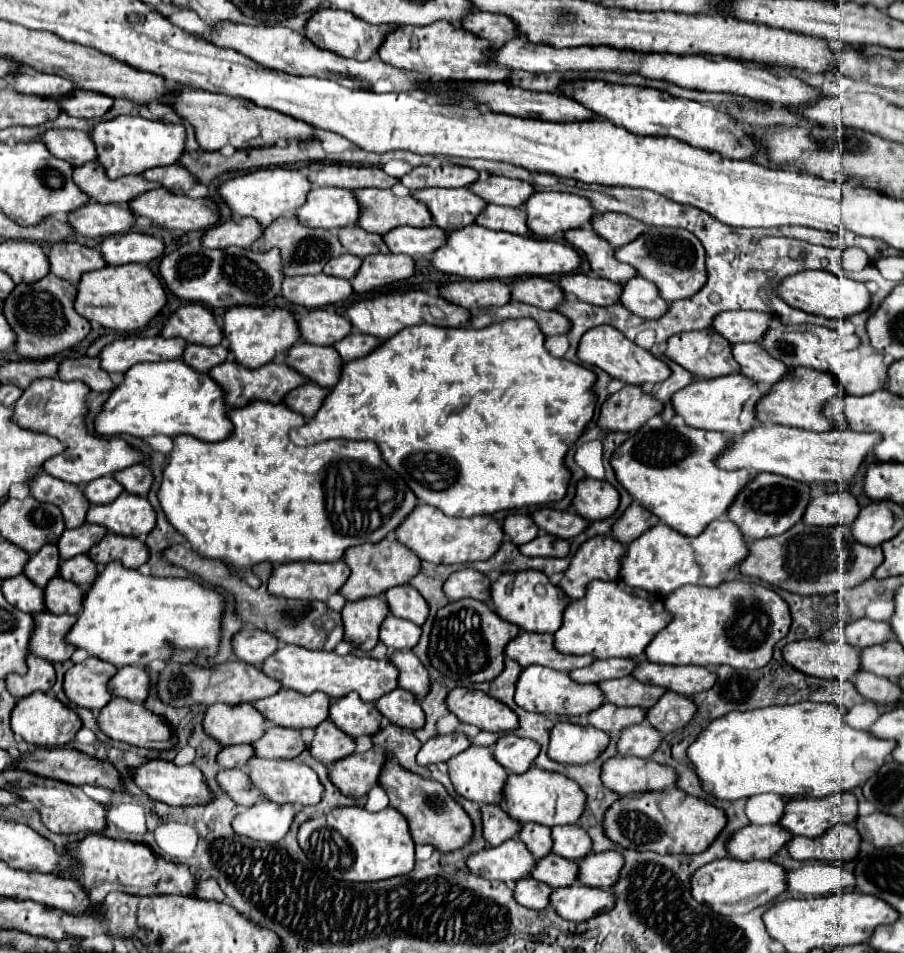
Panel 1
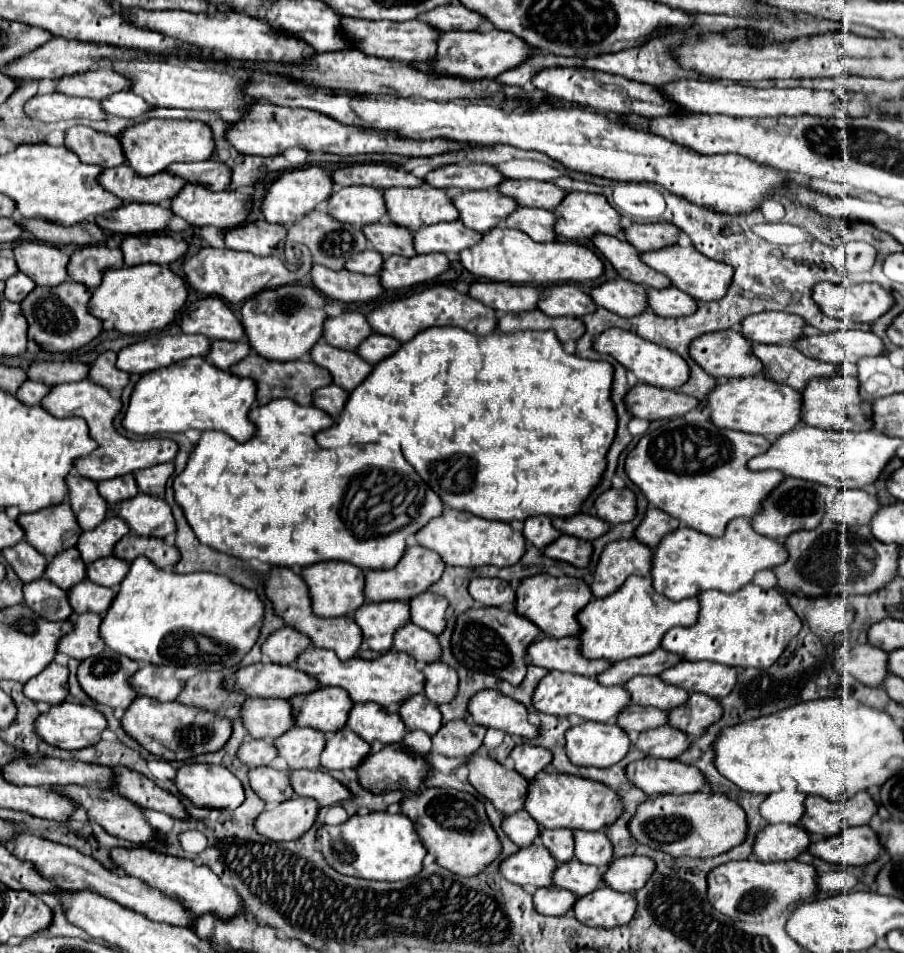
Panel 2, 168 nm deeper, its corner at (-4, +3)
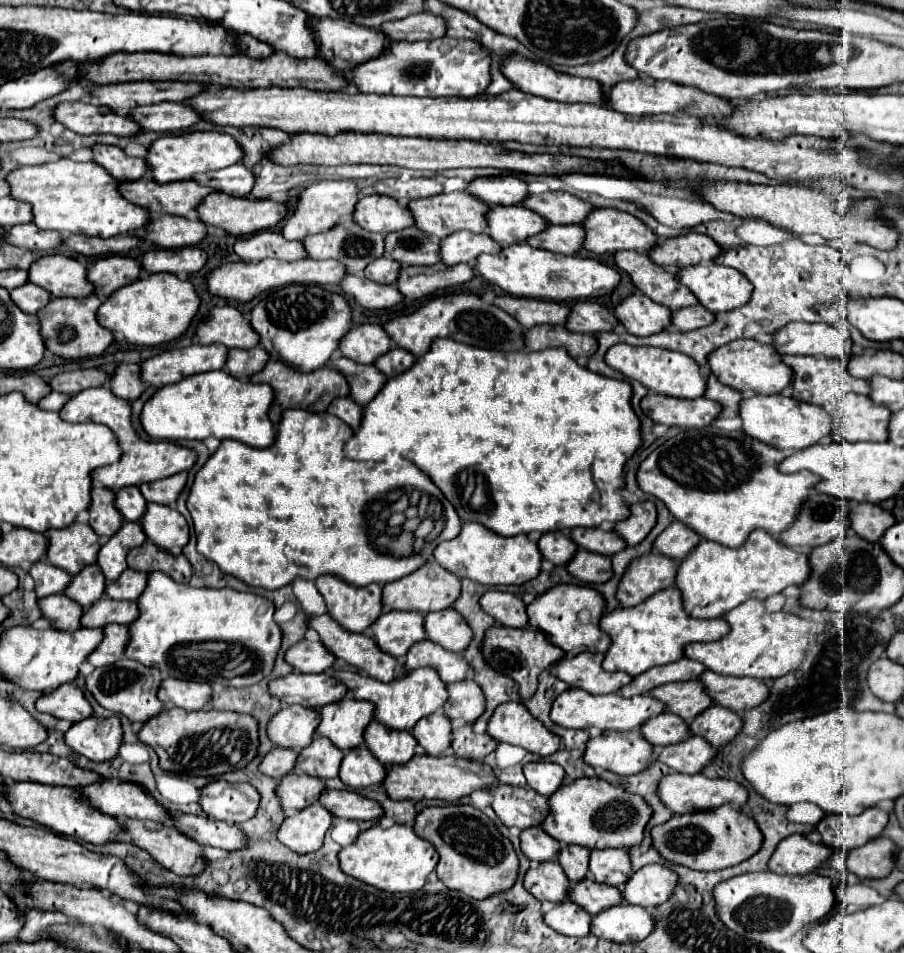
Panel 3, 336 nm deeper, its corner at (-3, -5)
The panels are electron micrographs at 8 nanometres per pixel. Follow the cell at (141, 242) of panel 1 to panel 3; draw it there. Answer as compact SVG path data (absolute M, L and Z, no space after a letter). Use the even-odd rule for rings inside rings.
M198 247L180 249L152 249L142 257L142 267L148 273L174 273L192 275L206 265L208 255Z

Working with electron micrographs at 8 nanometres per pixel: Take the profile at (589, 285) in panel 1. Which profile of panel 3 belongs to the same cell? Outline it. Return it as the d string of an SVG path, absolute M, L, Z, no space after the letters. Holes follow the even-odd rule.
M634 293L624 299L614 309L614 315L628 329L628 333L640 337L660 333L672 325L672 311L642 293Z

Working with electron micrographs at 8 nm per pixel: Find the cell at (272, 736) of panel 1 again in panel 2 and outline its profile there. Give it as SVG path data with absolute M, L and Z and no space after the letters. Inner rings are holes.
M293 727L287 735L273 739L277 753L289 763L289 769L319 769L319 755L325 735L311 727Z

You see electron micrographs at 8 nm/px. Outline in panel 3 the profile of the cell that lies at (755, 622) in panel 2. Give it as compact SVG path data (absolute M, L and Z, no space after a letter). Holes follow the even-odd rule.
M758 599L742 603L742 607L736 607L724 619L730 625L730 633L726 637L716 643L692 643L686 647L686 657L704 663L718 675L776 679L800 667L808 653L812 623L784 611L768 613L764 603Z

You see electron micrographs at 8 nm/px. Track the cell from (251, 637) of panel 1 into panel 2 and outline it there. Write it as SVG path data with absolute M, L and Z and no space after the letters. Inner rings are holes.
M281 627L277 631L273 631L265 643L261 645L261 653L277 665L293 665L293 661L297 659L297 655L301 651L305 651L311 645L307 635L301 635L299 631L291 629L291 627Z

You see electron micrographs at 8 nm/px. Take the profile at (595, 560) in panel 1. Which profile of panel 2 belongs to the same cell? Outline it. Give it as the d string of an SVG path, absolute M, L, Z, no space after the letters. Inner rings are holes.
M621 539L621 541L607 543L593 571L593 583L589 585L593 597L611 595L629 575L641 575L641 577L649 575L649 561L651 561L651 549L639 543L637 539Z

